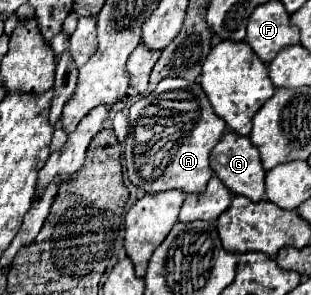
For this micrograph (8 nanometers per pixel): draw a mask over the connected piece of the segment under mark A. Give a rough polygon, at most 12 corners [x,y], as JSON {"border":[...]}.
{"border":[[198,83],[130,107],[128,179],[200,193],[226,131]]}

